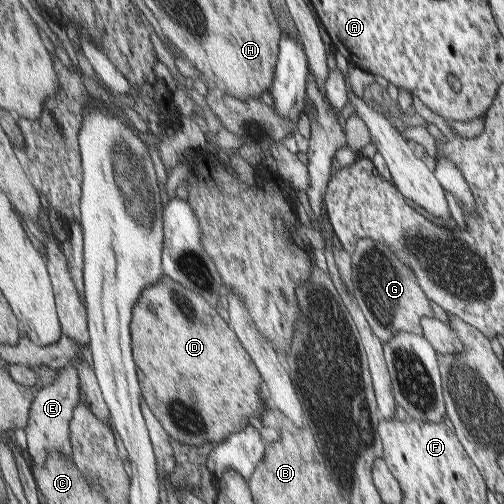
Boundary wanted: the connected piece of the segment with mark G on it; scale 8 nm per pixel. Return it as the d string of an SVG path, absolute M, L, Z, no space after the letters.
M372 239L357 240L352 264L354 296L373 334L379 338L387 338L398 331L422 335L419 320L432 317L432 303L425 297L413 272L405 268L386 245Z

